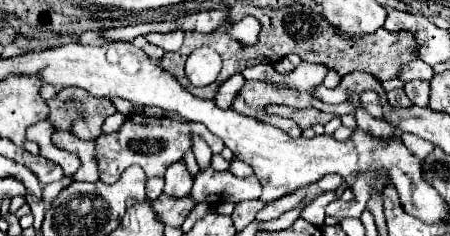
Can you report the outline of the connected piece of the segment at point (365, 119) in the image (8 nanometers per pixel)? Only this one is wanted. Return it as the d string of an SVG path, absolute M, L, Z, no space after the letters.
M357 93L349 95L349 101L355 107L355 117L357 117L357 125L375 137L393 137L393 125L389 125L385 119L377 119L377 117L369 117L369 113L365 113L365 109L361 109L361 99Z

